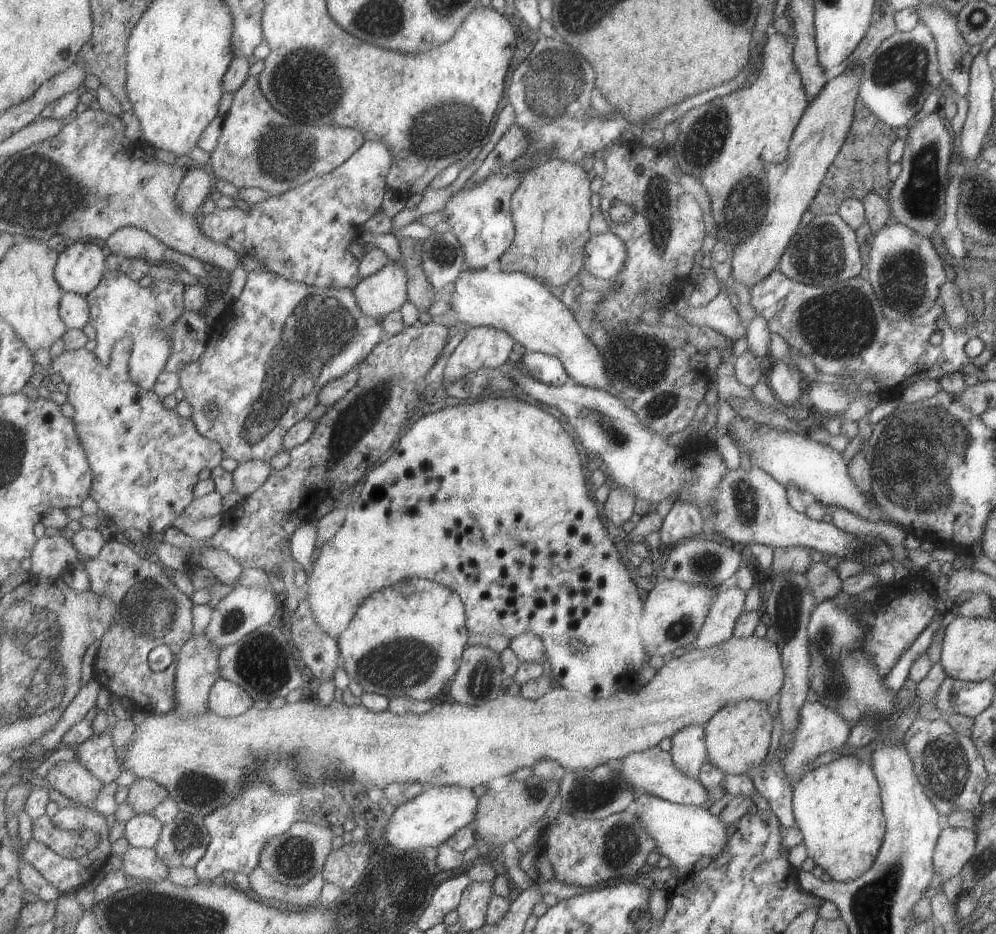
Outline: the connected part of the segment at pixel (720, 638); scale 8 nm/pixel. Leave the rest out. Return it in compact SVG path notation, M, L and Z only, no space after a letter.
M737 585L727 590L720 590L711 603L705 622L692 644L693 649L713 648L733 637L737 618L743 613L745 597L745 592Z

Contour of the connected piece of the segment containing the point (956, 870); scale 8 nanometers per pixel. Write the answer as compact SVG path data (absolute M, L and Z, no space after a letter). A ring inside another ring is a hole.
M943 828L934 847L933 868L942 880L960 874L973 855L976 835L967 828Z

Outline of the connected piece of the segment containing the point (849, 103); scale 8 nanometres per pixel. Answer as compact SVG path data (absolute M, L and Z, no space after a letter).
M849 66L845 70L840 69L829 75L825 88L821 88L821 94L817 94L809 102L795 126L785 160L776 164L768 163L765 166L767 179L765 218L745 240L741 240L741 244L735 244L731 262L732 281L747 289L753 288L757 280L761 282L776 268L789 243L789 238L800 224L801 215L808 210L821 185L821 180L827 173L827 168L833 163L848 136L853 121L853 108L858 100L857 86L861 76L858 70L855 66Z

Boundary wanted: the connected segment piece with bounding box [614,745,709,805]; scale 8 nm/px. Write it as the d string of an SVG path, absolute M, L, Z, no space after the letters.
M657 745L643 752L635 752L625 756L623 760L614 763L614 766L617 767L619 774L623 774L623 780L629 786L633 786L637 795L645 792L645 794L651 794L651 796L657 796L662 800L681 805L700 805L709 800L709 794L701 786L701 782L679 772L671 760L669 752L660 750Z

